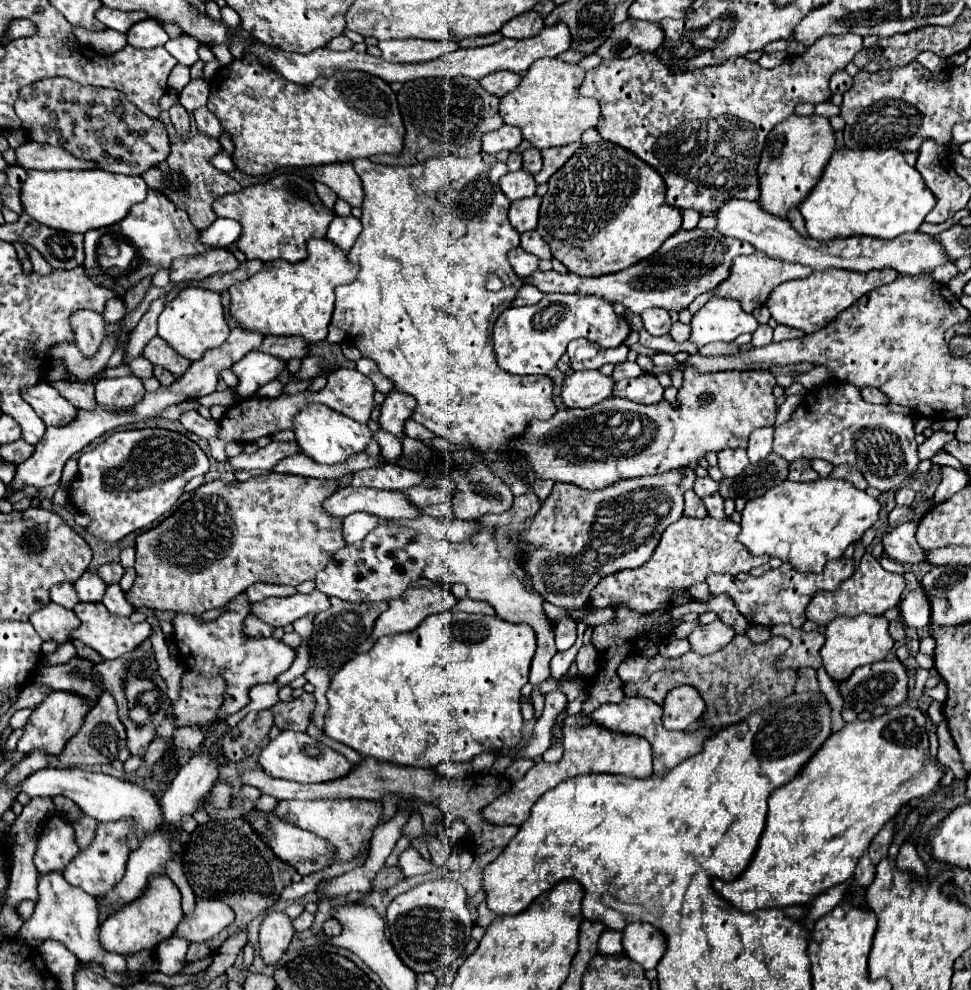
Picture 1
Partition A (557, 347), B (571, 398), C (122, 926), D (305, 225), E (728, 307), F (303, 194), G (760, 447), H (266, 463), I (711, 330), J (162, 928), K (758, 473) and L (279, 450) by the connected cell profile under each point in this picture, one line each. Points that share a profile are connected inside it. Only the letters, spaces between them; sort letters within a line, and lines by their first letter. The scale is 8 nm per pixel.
A
B
C J
D F
E I
G
H L
K

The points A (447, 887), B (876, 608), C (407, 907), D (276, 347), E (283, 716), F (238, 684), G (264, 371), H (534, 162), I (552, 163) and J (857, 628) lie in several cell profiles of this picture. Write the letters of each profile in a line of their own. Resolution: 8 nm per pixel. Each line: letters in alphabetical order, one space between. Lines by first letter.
A C
B
D
E
F
G
H
I
J

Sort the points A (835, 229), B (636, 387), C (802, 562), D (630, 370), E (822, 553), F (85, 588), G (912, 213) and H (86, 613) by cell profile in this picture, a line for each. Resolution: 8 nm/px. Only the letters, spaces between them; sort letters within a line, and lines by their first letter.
A G
B
C E
D
F
H

